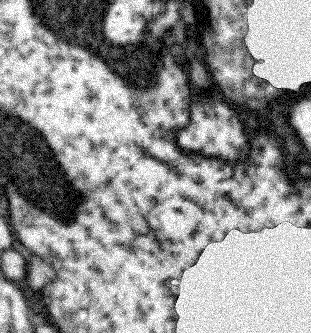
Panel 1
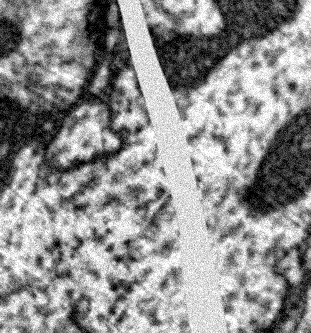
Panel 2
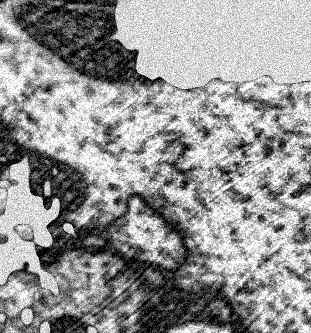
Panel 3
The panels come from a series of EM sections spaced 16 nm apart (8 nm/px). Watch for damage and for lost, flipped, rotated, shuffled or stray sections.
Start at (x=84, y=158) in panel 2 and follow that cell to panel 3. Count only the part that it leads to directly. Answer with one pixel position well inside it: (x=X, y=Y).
(x=145, y=234)

